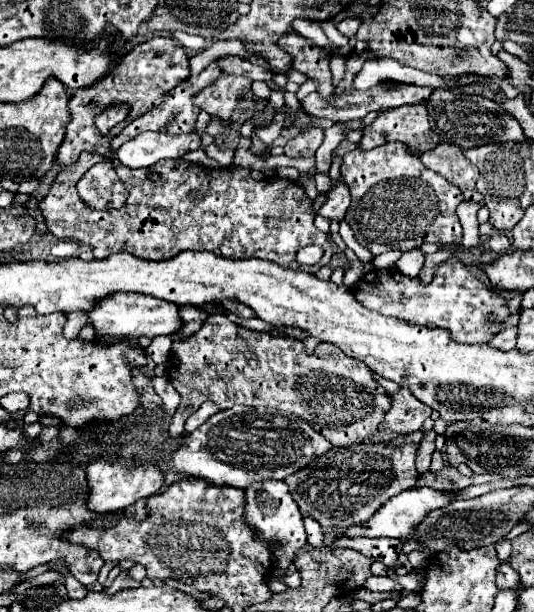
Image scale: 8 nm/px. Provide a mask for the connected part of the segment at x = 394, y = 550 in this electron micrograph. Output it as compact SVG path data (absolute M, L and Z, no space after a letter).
M341 537L335 541L335 547L349 547L355 549L363 555L367 555L373 561L381 561L389 567L393 567L393 563L397 561L399 551L403 549L403 543L398 539L391 538L369 538L369 537Z

